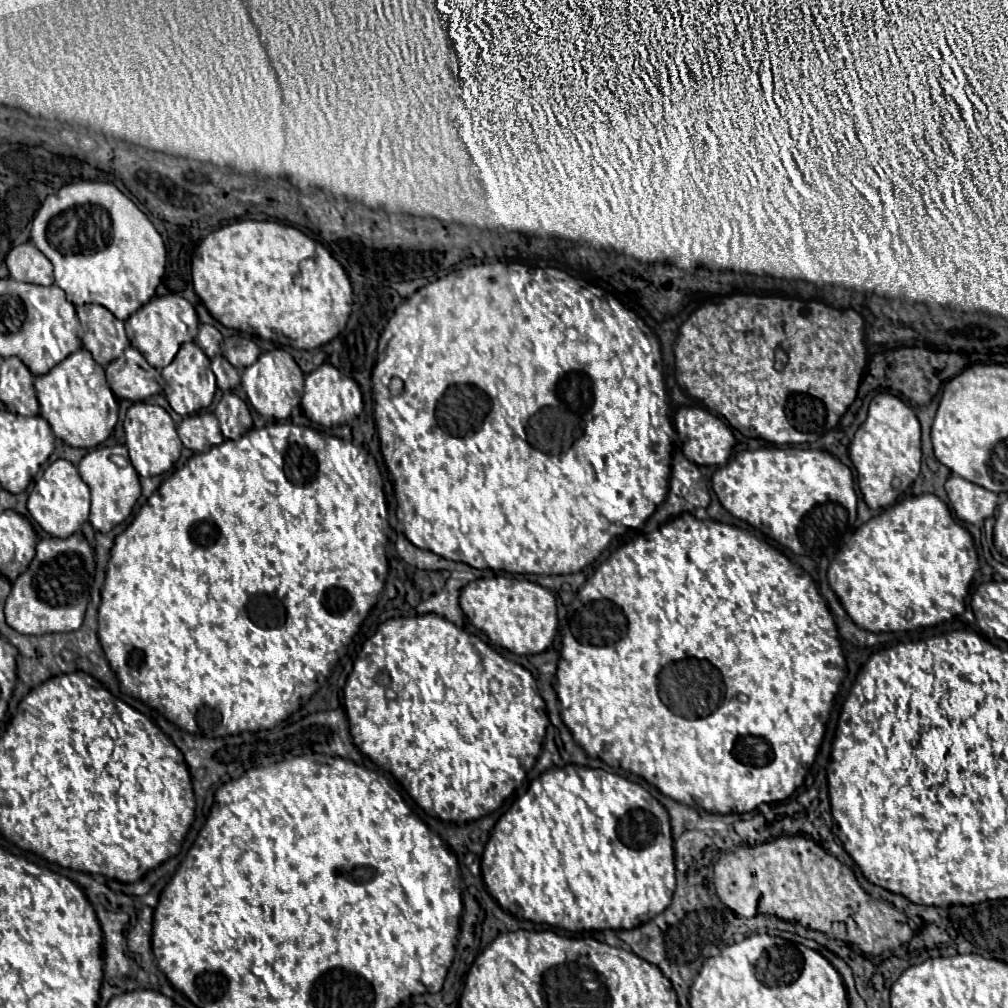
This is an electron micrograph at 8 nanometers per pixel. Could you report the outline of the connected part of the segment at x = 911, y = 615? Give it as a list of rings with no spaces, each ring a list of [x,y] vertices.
[[[934,494],[909,496],[864,522],[848,544],[836,554],[828,568],[830,588],[858,628],[870,632],[900,632],[934,626],[964,612],[964,598],[978,568],[978,554],[972,536],[956,524],[948,506]]]

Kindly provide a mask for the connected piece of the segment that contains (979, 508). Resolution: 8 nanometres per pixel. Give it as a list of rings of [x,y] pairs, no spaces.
[[[952,474],[946,480],[944,490],[948,494],[948,500],[950,500],[956,516],[962,522],[980,526],[986,518],[994,516],[994,510],[998,506],[998,494],[994,494],[978,484],[972,484],[956,474]]]

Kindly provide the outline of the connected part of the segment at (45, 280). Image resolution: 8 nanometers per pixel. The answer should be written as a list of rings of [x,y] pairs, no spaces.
[[[32,242],[12,248],[6,256],[6,266],[10,270],[10,276],[18,282],[30,282],[40,286],[54,284],[50,260]]]

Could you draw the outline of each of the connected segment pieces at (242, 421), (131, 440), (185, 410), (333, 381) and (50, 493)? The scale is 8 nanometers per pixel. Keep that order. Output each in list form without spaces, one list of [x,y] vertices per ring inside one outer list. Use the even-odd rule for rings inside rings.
[[[224,394],[220,404],[216,406],[214,414],[220,422],[220,430],[222,430],[224,438],[228,438],[228,440],[236,440],[252,428],[250,410],[248,410],[246,402],[240,400],[236,394]]]
[[[144,402],[132,404],[126,412],[124,432],[126,432],[126,446],[130,450],[130,462],[140,476],[158,476],[162,472],[168,472],[174,466],[174,462],[180,458],[182,440],[176,434],[174,420],[160,406]]]
[[[194,342],[182,344],[182,348],[178,350],[172,364],[162,370],[162,376],[165,381],[163,393],[171,408],[179,415],[190,415],[192,412],[198,412],[200,408],[210,406],[214,392],[216,392],[216,378],[210,370],[208,356]]]
[[[322,364],[315,371],[306,376],[304,382],[304,396],[301,398],[304,414],[320,426],[340,426],[344,422],[354,420],[363,411],[363,398],[360,386],[351,377],[340,374],[331,364]],[[328,368],[328,370],[326,370]]]
[[[56,460],[46,468],[44,476],[30,492],[28,512],[54,538],[68,538],[80,530],[90,514],[90,490],[72,462]]]

